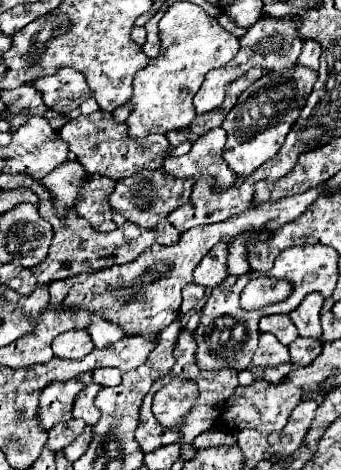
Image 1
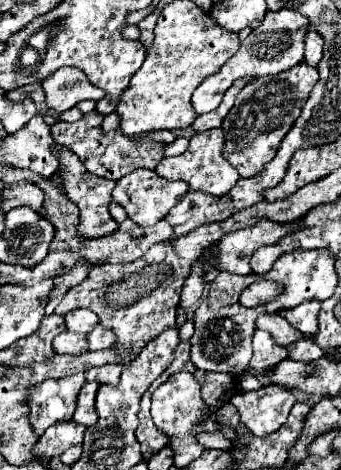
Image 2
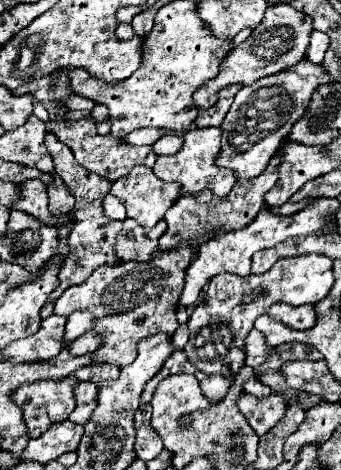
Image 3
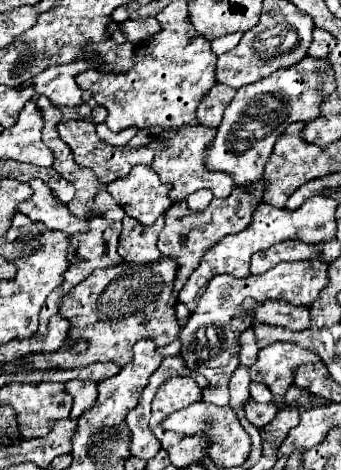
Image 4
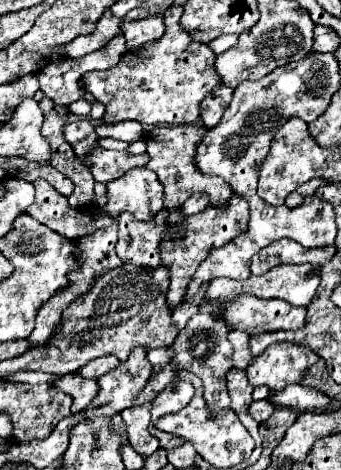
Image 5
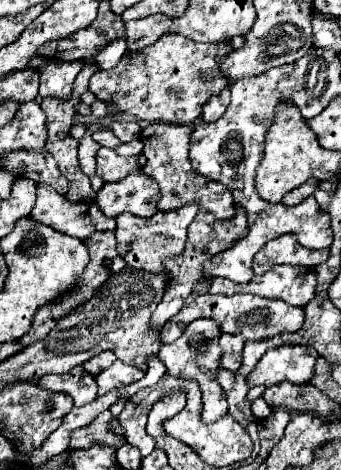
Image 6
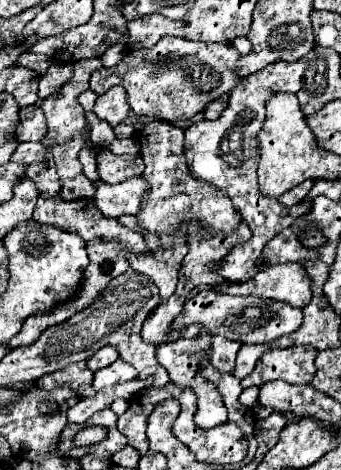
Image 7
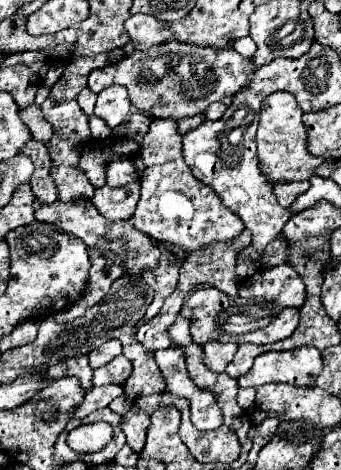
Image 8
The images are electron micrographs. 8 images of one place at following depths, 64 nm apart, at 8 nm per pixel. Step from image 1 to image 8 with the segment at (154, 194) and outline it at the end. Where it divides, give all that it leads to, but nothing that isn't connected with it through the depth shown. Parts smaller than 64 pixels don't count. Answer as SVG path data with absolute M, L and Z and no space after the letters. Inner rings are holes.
M130 182L128 188L110 188L102 186L96 188L92 204L96 204L98 212L108 220L128 220L140 198L140 182Z

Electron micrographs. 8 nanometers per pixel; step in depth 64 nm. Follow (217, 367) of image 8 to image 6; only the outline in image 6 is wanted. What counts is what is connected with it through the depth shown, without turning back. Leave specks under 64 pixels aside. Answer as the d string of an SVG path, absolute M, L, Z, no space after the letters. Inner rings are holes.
M222 334L220 336L220 346L224 348L224 356L222 356L222 368L238 372L240 364L242 364L242 348L244 348L244 340L240 336L234 334Z

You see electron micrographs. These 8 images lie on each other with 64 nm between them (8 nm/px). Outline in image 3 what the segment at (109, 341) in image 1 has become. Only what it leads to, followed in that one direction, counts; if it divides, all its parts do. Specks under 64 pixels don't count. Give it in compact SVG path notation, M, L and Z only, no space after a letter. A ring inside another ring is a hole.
M93 330L86 332L80 338L70 343L70 352L75 356L88 354L100 348L102 336Z

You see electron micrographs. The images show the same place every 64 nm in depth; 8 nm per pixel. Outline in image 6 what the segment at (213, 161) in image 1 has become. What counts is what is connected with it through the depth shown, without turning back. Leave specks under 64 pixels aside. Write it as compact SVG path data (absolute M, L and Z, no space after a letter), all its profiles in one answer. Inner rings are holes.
M150 124L148 128L144 128L140 132L140 140L144 142L144 156L148 158L144 172L148 172L148 176L156 178L156 182L160 186L160 194L162 194L158 210L168 212L168 210L176 210L188 202L196 202L200 208L212 212L214 216L232 218L234 198L228 192L228 188L224 184L208 180L192 170L192 164L188 160L192 132L194 132L192 126L180 126L180 124Z

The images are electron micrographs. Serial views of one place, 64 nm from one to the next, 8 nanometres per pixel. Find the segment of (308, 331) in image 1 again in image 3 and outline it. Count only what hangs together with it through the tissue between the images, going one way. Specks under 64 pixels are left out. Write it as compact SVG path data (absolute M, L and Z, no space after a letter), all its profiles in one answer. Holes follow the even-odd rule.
M274 304L268 314L272 314L276 320L292 326L294 330L310 330L316 324L316 312L314 304L304 306L288 306L288 304Z

